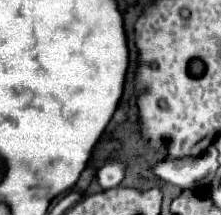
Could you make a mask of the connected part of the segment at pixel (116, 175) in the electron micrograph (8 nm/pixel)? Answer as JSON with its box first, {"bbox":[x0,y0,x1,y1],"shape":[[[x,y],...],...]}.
{"bbox":[98,161,124,189],"shape":[[[108,161],[98,169],[98,185],[102,189],[114,189],[124,179],[124,163],[122,161]]]}

